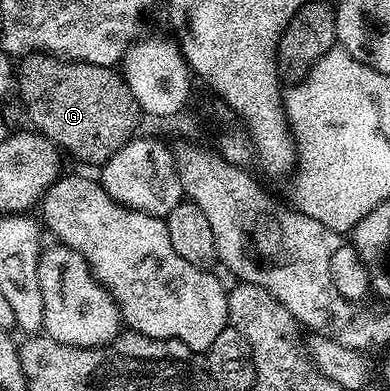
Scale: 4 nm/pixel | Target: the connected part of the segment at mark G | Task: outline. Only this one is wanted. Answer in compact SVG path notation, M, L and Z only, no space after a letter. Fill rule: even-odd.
M43 51L21 56L18 61L18 85L20 101L32 120L31 128L55 143L57 149L85 161L88 165L103 167L137 132L136 124L142 120L140 105L134 99L130 87L115 68L95 65L85 61L69 61Z

